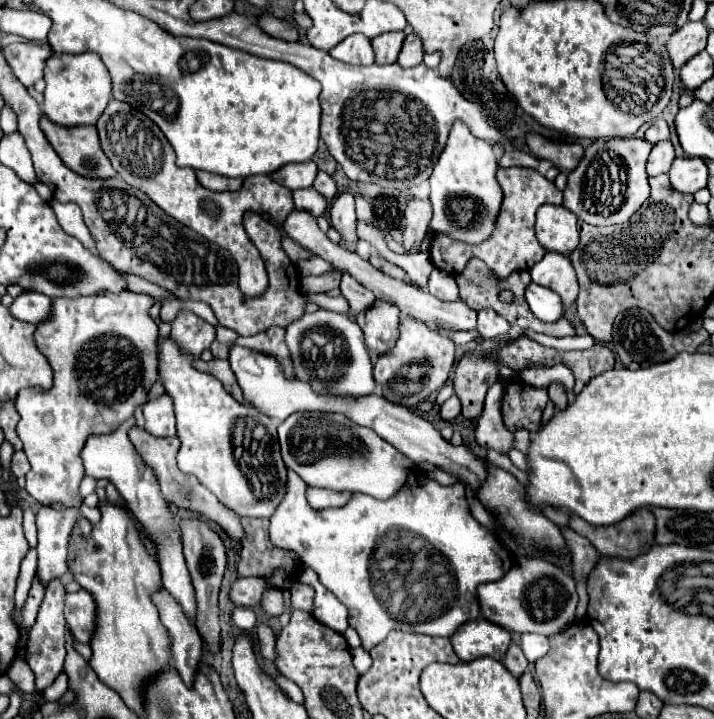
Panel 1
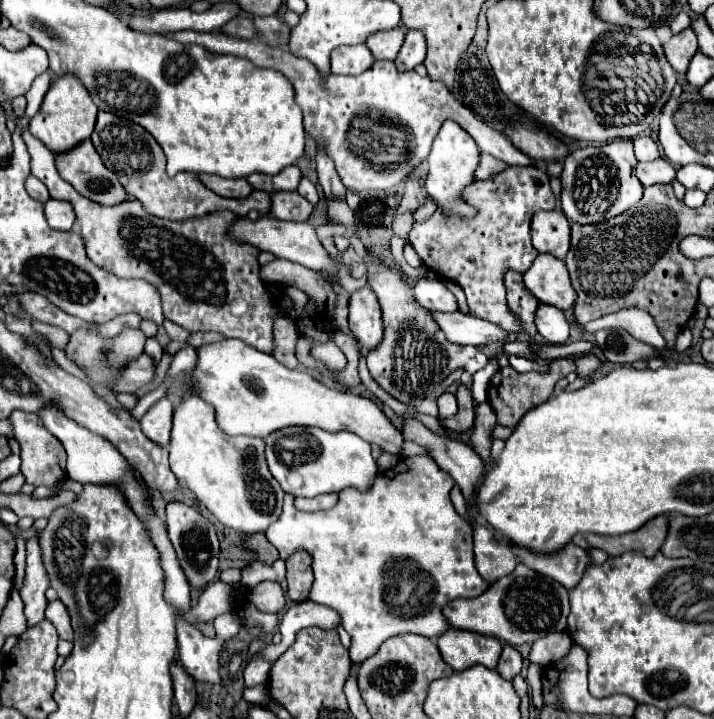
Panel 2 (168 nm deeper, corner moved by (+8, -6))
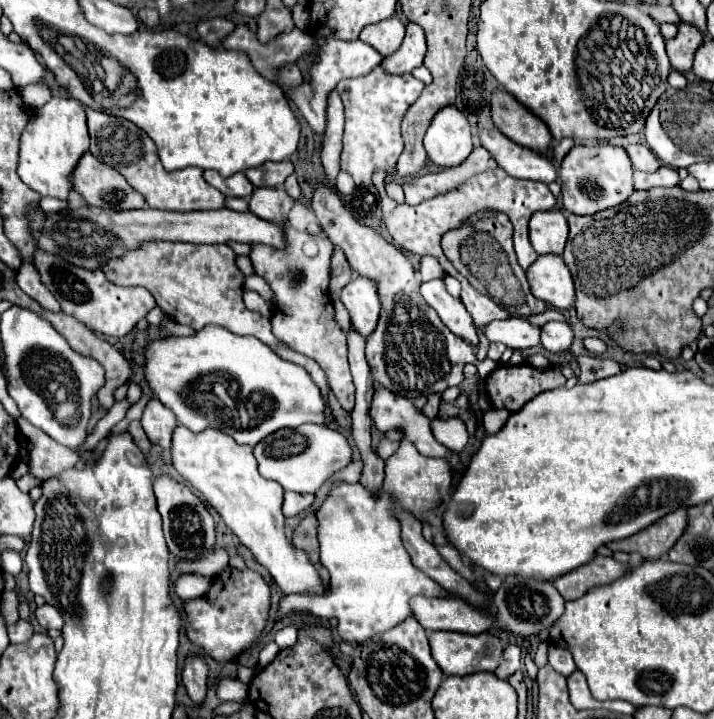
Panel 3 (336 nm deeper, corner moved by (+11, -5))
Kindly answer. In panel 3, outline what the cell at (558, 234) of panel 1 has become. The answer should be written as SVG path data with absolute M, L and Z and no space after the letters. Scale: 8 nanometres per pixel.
M560 210L534 212L530 218L530 242L538 254L562 254L568 238L566 216Z

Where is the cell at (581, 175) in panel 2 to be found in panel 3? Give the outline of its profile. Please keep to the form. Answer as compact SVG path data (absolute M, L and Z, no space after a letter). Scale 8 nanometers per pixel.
M602 144L602 146L574 146L560 166L560 184L562 184L562 202L564 210L586 216L600 210L612 208L628 200L634 192L632 180L632 162L624 148Z

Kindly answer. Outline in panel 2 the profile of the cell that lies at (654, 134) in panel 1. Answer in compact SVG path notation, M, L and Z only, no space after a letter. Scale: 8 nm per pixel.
M637 137L633 139L633 145L635 145L635 157L639 161L655 161L661 157L659 145L651 137Z

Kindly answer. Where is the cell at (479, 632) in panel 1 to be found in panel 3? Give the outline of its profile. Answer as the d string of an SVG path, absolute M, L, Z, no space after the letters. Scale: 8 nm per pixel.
M432 632L430 634L430 646L432 646L434 660L438 662L438 666L442 668L442 672L446 676L452 676L452 674L464 676L464 674L474 674L480 670L494 672L500 664L502 650L504 650L500 638L490 634L490 632L476 634L476 636L462 634L462 632Z

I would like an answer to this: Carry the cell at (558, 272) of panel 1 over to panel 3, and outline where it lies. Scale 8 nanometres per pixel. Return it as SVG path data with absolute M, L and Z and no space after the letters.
M544 254L526 270L530 290L546 304L568 310L574 306L574 282L562 256Z

